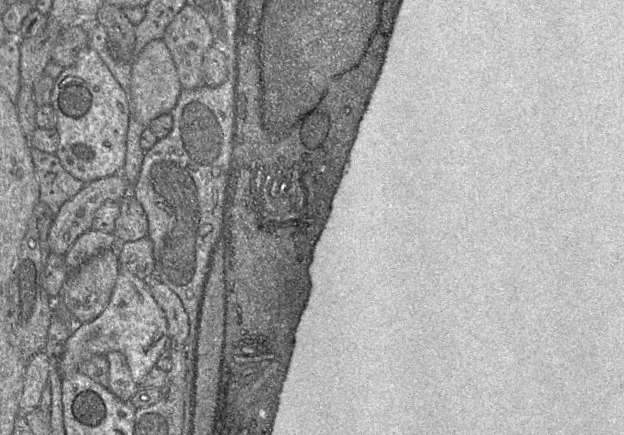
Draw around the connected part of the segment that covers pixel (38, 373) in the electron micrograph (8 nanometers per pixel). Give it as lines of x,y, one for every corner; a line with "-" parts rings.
39,352
28,361
20,399
22,412
39,408
42,393
49,384
49,374
50,358
46,352

